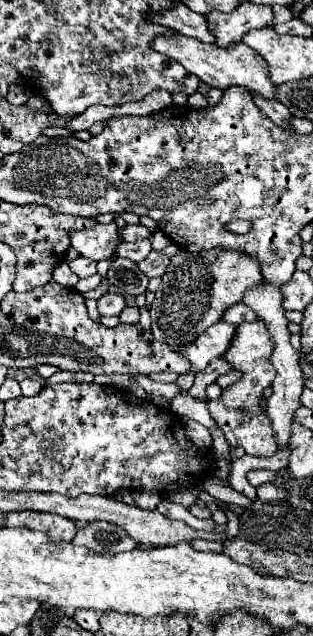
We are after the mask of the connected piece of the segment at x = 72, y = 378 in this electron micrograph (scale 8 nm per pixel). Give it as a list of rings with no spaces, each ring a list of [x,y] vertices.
[[[56,372],[48,378],[48,384],[58,384],[58,382],[92,382],[94,376],[88,372]]]

